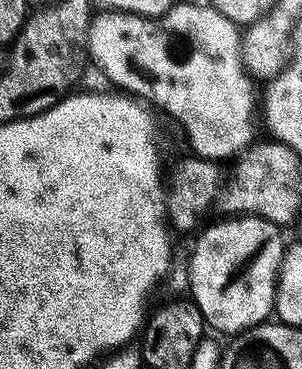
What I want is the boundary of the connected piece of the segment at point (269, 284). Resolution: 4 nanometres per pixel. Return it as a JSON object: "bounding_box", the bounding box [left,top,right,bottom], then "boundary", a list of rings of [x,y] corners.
{"bounding_box":[188,216,286,335],"boundary":[[[237,216],[235,219],[225,220],[221,225],[209,224],[195,238],[196,250],[192,253],[192,270],[188,273],[189,279],[192,280],[190,297],[202,311],[204,324],[213,334],[239,335],[256,325],[265,324],[273,316],[276,308],[276,289],[280,286],[280,272],[284,266],[286,252],[285,230],[272,221],[255,216]]]}

